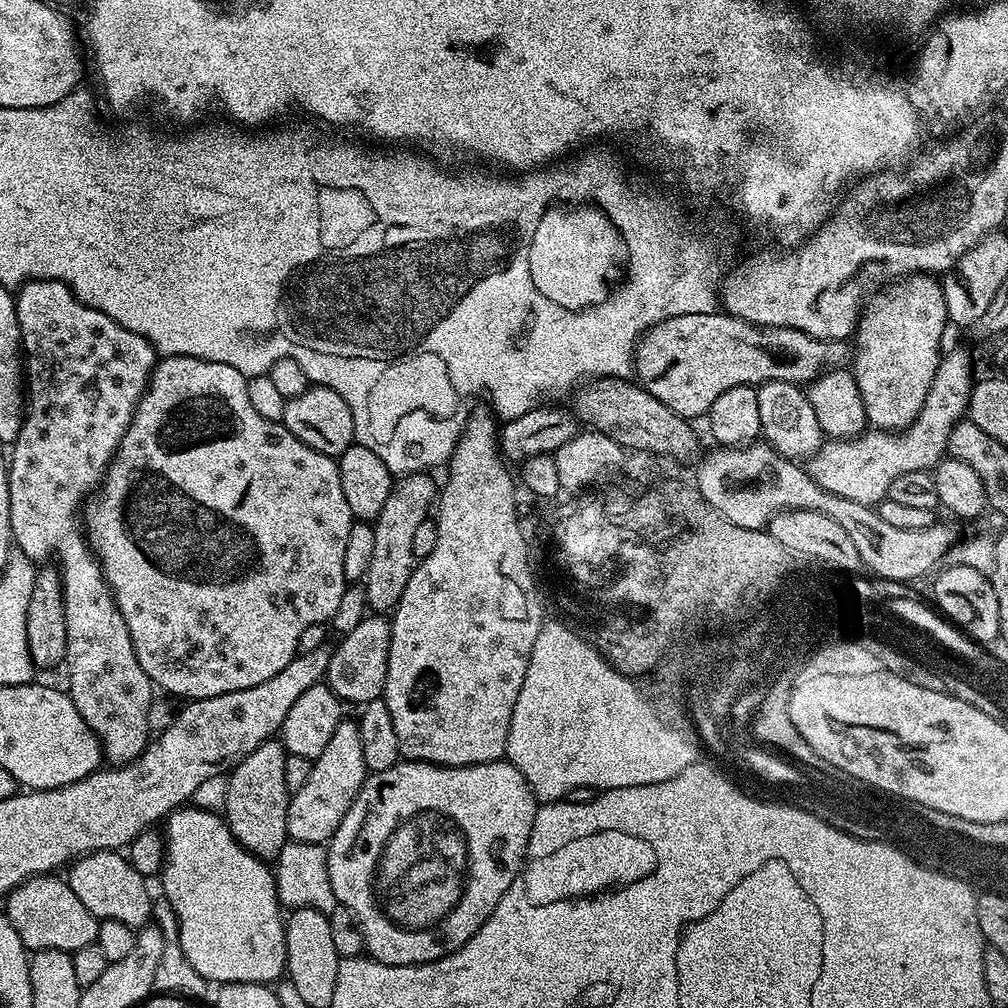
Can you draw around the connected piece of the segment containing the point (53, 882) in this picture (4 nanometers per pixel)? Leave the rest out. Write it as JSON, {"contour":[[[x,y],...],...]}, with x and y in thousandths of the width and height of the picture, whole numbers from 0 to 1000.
{"contour":[[[56,867],[29,869],[6,890],[8,913],[14,923],[18,923],[24,939],[32,944],[62,942],[72,945],[81,942],[81,938],[95,936],[99,914],[81,899],[73,883],[69,883],[66,872],[58,870]]]}

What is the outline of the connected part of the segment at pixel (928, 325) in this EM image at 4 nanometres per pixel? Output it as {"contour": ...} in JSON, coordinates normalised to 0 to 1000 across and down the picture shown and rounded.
{"contour":[[[910,272],[895,276],[878,289],[879,292],[862,294],[854,309],[847,330],[847,352],[843,357],[843,368],[851,379],[861,421],[874,429],[891,430],[903,425],[917,406],[919,391],[923,391],[923,383],[933,365],[933,340],[937,337],[937,324],[941,324],[942,318],[938,308],[937,283],[928,273]]]}

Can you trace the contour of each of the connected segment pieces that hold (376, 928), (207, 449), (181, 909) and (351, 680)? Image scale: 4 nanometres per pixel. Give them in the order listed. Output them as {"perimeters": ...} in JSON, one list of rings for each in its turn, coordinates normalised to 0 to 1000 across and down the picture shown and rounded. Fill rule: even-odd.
{"perimeters":[[[[503,753],[487,754],[481,758],[463,758],[457,762],[442,762],[438,758],[422,758],[420,756],[395,756],[387,764],[370,766],[361,775],[359,784],[351,792],[339,819],[330,827],[323,840],[325,842],[325,862],[327,879],[331,879],[334,898],[345,901],[351,907],[353,918],[361,928],[361,939],[368,951],[387,958],[407,958],[422,956],[439,948],[445,948],[457,940],[486,911],[490,899],[506,883],[510,871],[520,860],[524,848],[524,836],[530,819],[534,795],[522,772]]],[[[165,353],[156,360],[151,366],[151,376],[147,379],[147,385],[143,388],[143,394],[139,396],[138,403],[135,404],[135,410],[131,412],[129,423],[117,442],[115,451],[112,452],[110,460],[107,462],[107,468],[103,476],[95,485],[93,491],[86,497],[85,503],[81,508],[81,518],[85,523],[85,535],[87,543],[95,549],[95,554],[99,558],[99,564],[103,567],[103,575],[111,585],[111,592],[115,595],[117,605],[129,625],[129,637],[133,641],[133,649],[137,649],[137,661],[145,665],[145,669],[151,674],[152,680],[163,687],[168,687],[171,690],[180,690],[180,695],[199,694],[200,692],[212,692],[216,688],[228,688],[232,685],[248,685],[248,681],[256,681],[256,677],[265,677],[267,673],[272,673],[298,647],[296,633],[300,633],[300,625],[304,621],[313,619],[324,620],[328,616],[331,605],[335,605],[335,597],[339,597],[339,589],[343,582],[341,566],[339,565],[339,553],[343,550],[343,534],[347,530],[351,519],[351,513],[347,506],[347,501],[343,499],[343,490],[339,490],[339,474],[337,473],[336,459],[330,453],[319,450],[304,438],[292,435],[288,427],[283,425],[281,420],[265,417],[252,407],[248,400],[248,387],[246,386],[247,374],[241,373],[232,363],[224,363],[224,359],[208,359],[200,355],[188,355],[188,353]]],[[[180,800],[166,811],[166,817],[167,822],[162,822],[161,825],[163,863],[157,870],[157,876],[163,880],[162,892],[169,895],[177,911],[177,927],[185,954],[188,954],[188,958],[201,972],[214,978],[273,977],[284,964],[284,913],[274,886],[271,862],[235,835],[221,809],[205,806],[193,800]]],[[[377,609],[362,610],[361,615],[351,621],[351,625],[336,632],[337,640],[328,644],[329,652],[325,658],[323,678],[342,699],[360,700],[380,691],[388,632],[389,620]]]]}

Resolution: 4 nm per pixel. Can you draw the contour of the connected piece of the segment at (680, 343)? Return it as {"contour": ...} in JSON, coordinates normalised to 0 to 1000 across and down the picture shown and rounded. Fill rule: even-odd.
{"contour":[[[711,308],[700,312],[677,312],[643,326],[631,342],[629,369],[632,374],[635,372],[633,380],[636,385],[653,395],[657,403],[687,419],[689,413],[701,414],[711,395],[725,385],[753,383],[769,377],[801,383],[826,366],[838,364],[842,357],[841,337],[812,337],[787,325],[752,325]]]}

